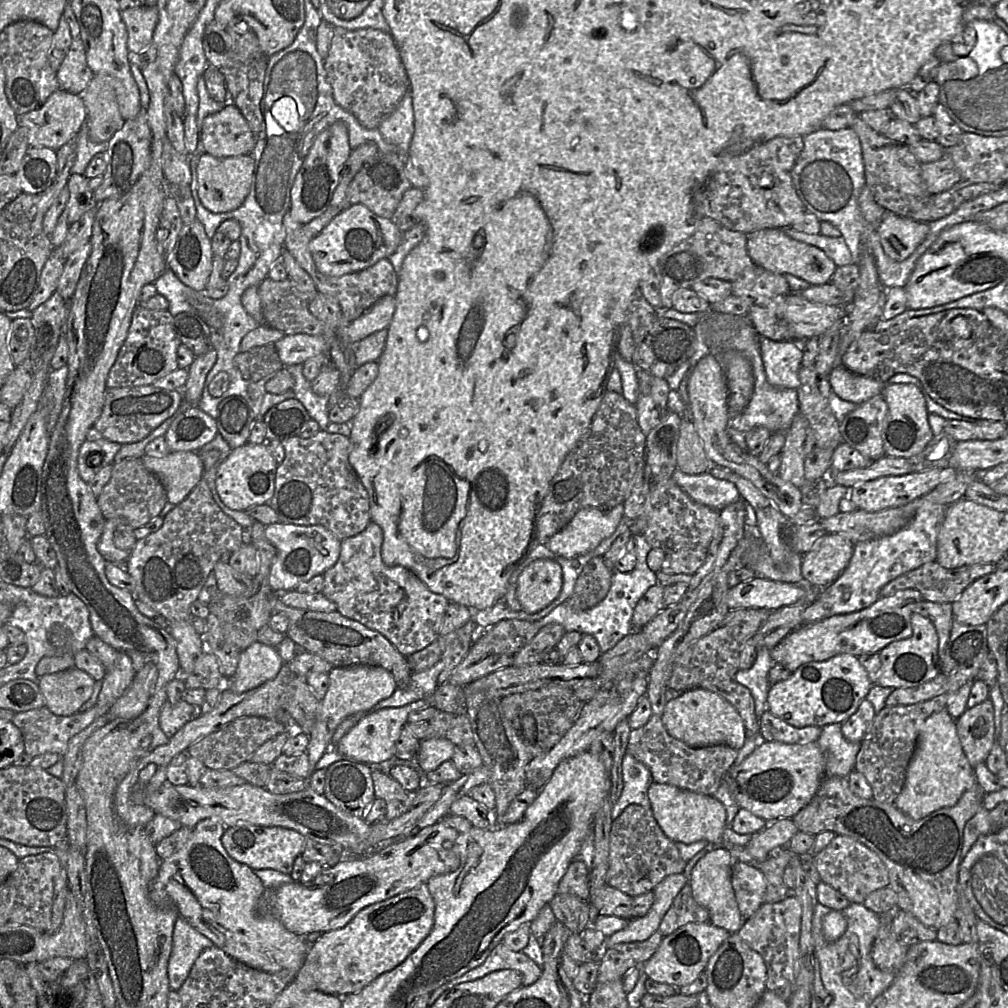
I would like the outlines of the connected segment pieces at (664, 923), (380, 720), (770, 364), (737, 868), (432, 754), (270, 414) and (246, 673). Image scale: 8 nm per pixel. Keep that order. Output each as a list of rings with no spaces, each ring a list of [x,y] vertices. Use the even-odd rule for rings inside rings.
[[[686,884],[661,920],[658,931],[665,937],[687,923],[708,921],[708,910],[695,901],[691,886]]]
[[[427,699],[414,701],[398,708],[375,711],[362,718],[333,747],[344,759],[359,763],[380,763],[394,756],[395,742],[407,722],[408,715],[429,705]]]
[[[759,337],[759,347],[768,383],[779,388],[798,389],[803,358],[803,341],[772,341]]]
[[[734,862],[731,883],[740,913],[744,920],[748,920],[764,904],[766,877],[754,865]]]
[[[446,738],[420,740],[415,761],[419,771],[427,773],[438,768],[443,762],[451,760],[455,744]]]
[[[296,398],[286,399],[271,407],[263,416],[266,425],[267,441],[282,441],[286,438],[299,436],[302,428],[312,419],[304,405]]]
[[[255,642],[240,653],[239,663],[232,678],[223,681],[220,691],[231,689],[244,693],[274,679],[284,661],[277,647]]]

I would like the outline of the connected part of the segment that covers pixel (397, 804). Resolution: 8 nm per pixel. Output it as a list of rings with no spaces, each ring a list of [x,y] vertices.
[[[380,770],[372,771],[374,793],[386,803],[385,820],[392,820],[406,812],[411,804],[411,793],[388,773]]]

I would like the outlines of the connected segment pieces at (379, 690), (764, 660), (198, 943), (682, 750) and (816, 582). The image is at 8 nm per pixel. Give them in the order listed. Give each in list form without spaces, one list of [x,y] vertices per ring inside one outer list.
[[[350,666],[332,668],[328,673],[329,688],[320,702],[318,718],[308,735],[307,754],[311,774],[317,762],[332,748],[332,737],[337,727],[349,716],[371,709],[378,702],[389,698],[397,688],[392,674],[377,666]]]
[[[765,647],[757,648],[757,658],[753,666],[747,670],[739,669],[734,680],[739,684],[747,687],[755,702],[755,714],[758,718],[767,709],[767,696],[770,683],[768,681],[768,673],[773,665],[776,664],[770,655],[770,650]]]
[[[181,916],[175,922],[172,939],[167,974],[170,990],[178,991],[199,955],[214,944]]]
[[[653,714],[648,722],[630,732],[626,753],[645,765],[653,782],[676,786],[680,789],[713,796],[721,786],[724,776],[732,768],[738,751],[726,745],[693,748],[672,737],[661,716]]]
[[[828,533],[816,546],[803,554],[802,576],[806,583],[824,589],[847,568],[854,553],[854,544],[846,536]]]

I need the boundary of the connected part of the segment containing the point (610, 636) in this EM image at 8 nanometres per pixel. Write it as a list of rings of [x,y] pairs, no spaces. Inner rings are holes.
[[[623,517],[615,531],[608,538],[605,538],[595,549],[574,559],[566,559],[558,556],[551,552],[546,545],[537,544],[522,563],[512,572],[508,581],[507,591],[499,602],[502,602],[513,611],[521,611],[522,607],[516,597],[516,584],[519,575],[525,567],[535,560],[553,560],[562,568],[563,583],[559,596],[543,610],[534,614],[527,613],[528,620],[539,621],[539,627],[544,627],[548,624],[560,624],[564,627],[566,632],[576,631],[581,634],[592,635],[597,641],[600,651],[602,653],[607,652],[632,631],[632,616],[637,602],[650,587],[658,583],[656,573],[647,565],[646,558],[652,548],[643,535],[634,535],[631,533],[631,539],[635,544],[636,565],[632,571],[627,573],[616,570],[613,571],[611,587],[604,600],[596,606],[583,611],[574,610],[566,601],[573,594],[576,580],[584,566],[594,557],[602,557],[609,550],[615,539],[628,531],[629,521]]]

